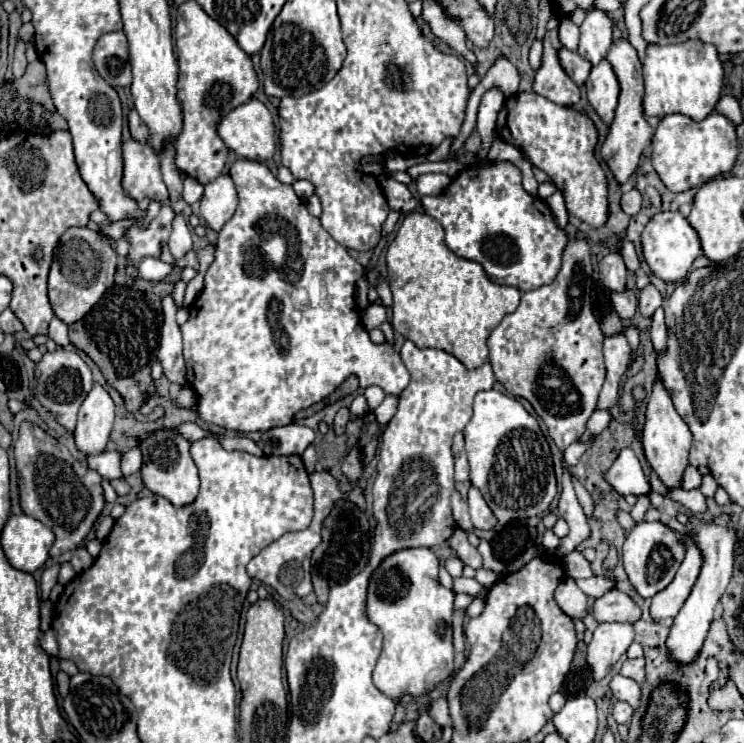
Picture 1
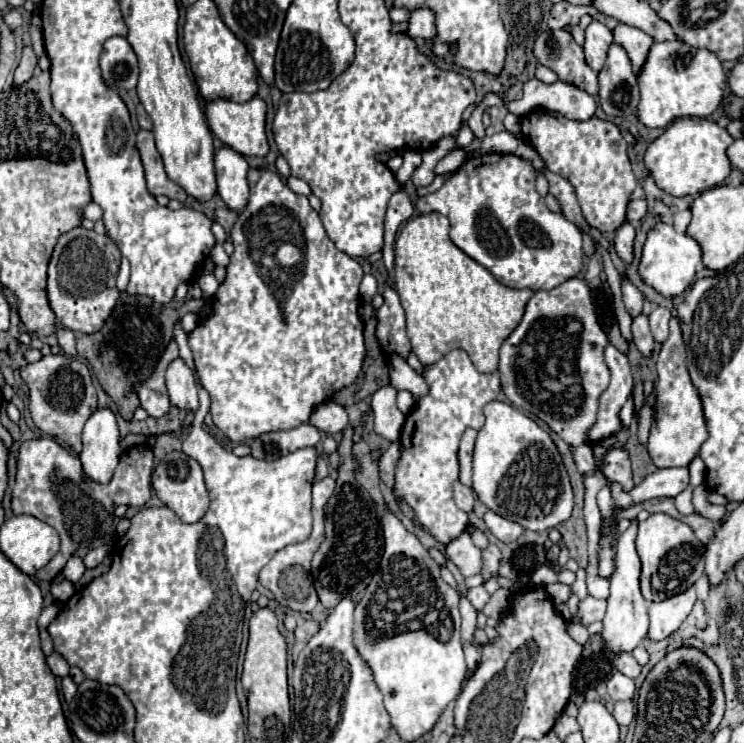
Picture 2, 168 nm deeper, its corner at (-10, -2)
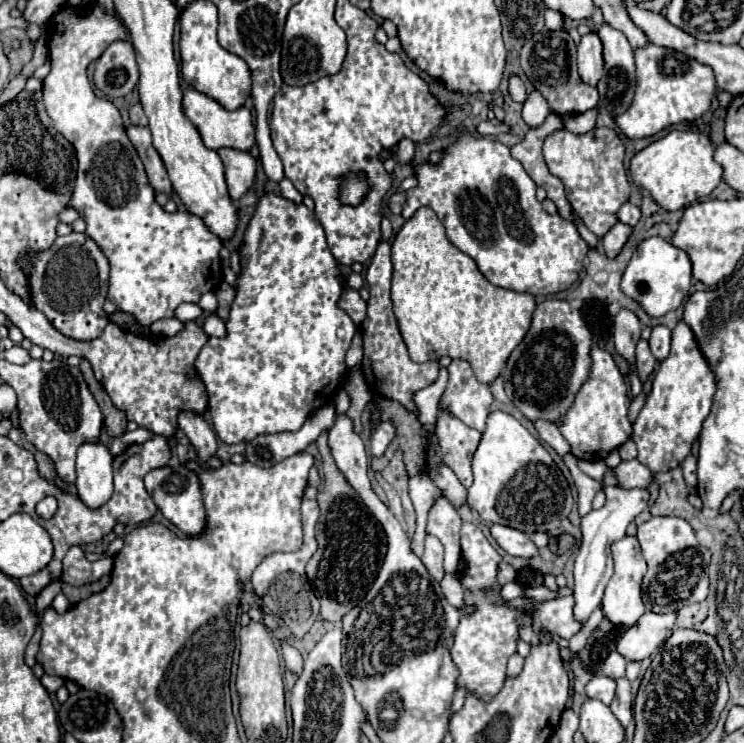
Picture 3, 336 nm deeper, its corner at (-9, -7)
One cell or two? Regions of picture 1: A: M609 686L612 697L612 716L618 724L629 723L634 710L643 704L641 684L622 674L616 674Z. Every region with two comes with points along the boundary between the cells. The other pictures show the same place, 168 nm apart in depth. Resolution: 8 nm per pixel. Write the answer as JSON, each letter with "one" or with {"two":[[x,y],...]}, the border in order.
{"A":{"two":[[612,701],[615,699],[624,700],[634,709]]}}

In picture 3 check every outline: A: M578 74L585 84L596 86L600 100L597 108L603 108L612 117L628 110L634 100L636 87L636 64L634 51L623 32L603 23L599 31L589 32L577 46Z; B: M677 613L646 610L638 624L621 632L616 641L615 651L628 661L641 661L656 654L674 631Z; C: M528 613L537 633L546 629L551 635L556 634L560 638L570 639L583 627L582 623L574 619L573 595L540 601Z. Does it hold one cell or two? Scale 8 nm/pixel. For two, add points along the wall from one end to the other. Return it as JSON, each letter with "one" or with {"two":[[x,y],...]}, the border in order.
{"A":{"two":[[596,32],[602,44],[603,59],[603,72],[596,85]]},"B":"one","C":"one"}

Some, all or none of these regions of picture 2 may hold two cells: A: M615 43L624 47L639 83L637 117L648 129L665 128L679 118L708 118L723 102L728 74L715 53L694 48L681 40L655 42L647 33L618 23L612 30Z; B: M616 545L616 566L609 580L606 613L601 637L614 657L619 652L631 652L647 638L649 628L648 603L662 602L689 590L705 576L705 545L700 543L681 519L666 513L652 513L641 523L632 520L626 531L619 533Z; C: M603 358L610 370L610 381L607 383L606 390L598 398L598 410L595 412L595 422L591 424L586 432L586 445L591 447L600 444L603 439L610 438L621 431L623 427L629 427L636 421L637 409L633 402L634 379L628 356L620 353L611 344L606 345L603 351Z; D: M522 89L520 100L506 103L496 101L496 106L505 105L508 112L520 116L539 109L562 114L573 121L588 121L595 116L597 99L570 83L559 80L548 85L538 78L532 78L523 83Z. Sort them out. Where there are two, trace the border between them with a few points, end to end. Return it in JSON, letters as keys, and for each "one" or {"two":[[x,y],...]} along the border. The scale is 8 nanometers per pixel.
{"A":{"two":[[654,41],[649,47],[645,61],[637,74]]},"B":{"two":[[638,521],[634,544],[640,559],[640,592],[647,603]]},"C":{"two":[[631,394],[625,400],[618,414],[623,426]]},"D":"one"}

